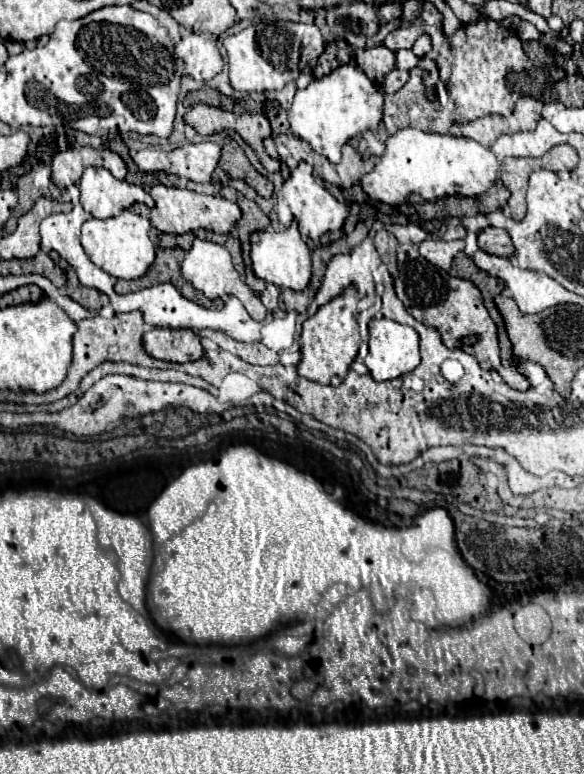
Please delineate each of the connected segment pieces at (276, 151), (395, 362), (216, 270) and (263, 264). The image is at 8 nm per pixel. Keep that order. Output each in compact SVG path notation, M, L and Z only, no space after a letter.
M272 135L270 139L274 142L274 147L269 147L269 155L274 156L281 163L286 163L290 167L290 171L300 163L300 161L308 161L310 159L316 159L316 153L312 151L312 147L302 141L302 139L296 139L292 135Z
M372 319L370 321L370 351L364 359L370 375L374 381L388 381L402 377L414 371L420 365L420 351L418 351L418 333L412 327L400 325L390 319Z
M194 239L194 245L192 249L188 251L186 259L182 261L182 277L192 283L194 289L202 291L206 295L206 299L214 301L222 295L234 295L242 301L242 305L246 307L248 315L254 319L254 321L264 321L266 317L266 307L262 305L258 293L254 293L246 283L244 279L236 273L234 265L232 265L232 257L230 253L222 247L222 245L216 245L216 243L210 243L210 241L202 241L202 239Z
M280 191L277 193L277 201L275 207L278 219L277 225L272 222L268 227L271 231L256 231L250 237L250 241L252 241L252 267L254 267L254 273L260 279L264 279L266 283L272 283L272 285L276 285L280 289L304 291L308 287L308 283L310 283L310 277L312 277L310 249L300 239L298 223L294 221L296 219L292 215L292 209L288 207L288 203L280 195Z

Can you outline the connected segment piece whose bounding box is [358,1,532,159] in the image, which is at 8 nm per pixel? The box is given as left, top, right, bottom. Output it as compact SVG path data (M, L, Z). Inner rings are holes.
M424 1L422 17L418 17L408 27L400 27L400 29L388 33L388 37L384 39L384 45L388 45L394 51L398 51L402 47L410 49L414 45L414 41L422 33L428 33L432 37L432 50L426 55L426 58L434 59L438 63L438 71L440 73L439 82L436 85L437 96L433 101L426 99L426 89L424 89L422 73L420 73L420 69L412 69L408 83L400 91L384 97L383 119L381 122L384 125L383 129L379 128L376 131L368 130L359 136L358 151L364 159L368 159L371 156L382 156L385 152L387 137L394 135L400 129L406 129L406 127L414 127L414 129L420 129L420 131L432 131L432 133L438 133L438 135L446 135L448 129L454 123L468 123L468 121L474 121L478 117L486 117L486 115L510 117L510 113L514 111L514 99L512 99L512 95L510 95L510 91L506 87L506 73L508 71L524 71L526 67L532 67L532 63L526 57L526 53L522 51L520 39L516 37L514 31L508 31L508 29L500 27L500 23L496 23L492 19L484 19L484 21L476 23L476 27L474 25L462 25L460 31L456 31L456 35L446 37L442 33L442 13L434 7L432 1Z

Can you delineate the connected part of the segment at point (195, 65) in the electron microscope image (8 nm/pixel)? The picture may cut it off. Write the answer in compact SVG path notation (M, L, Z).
M188 33L176 45L176 55L186 63L186 73L196 81L214 79L222 67L222 55L206 33Z

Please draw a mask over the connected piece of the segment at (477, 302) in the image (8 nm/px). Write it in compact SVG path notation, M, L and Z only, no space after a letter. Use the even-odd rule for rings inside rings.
M422 257L410 263L410 277L402 273L394 279L396 295L404 303L406 311L426 327L432 327L440 333L442 343L448 349L460 349L470 355L474 355L480 363L482 369L486 371L498 371L500 377L504 379L506 385L510 385L516 391L528 391L530 383L526 381L524 375L520 375L514 367L506 369L500 363L500 351L498 351L498 337L496 337L496 325L490 319L480 291L474 287L474 283L466 279L456 279L450 277L446 271L430 265Z

